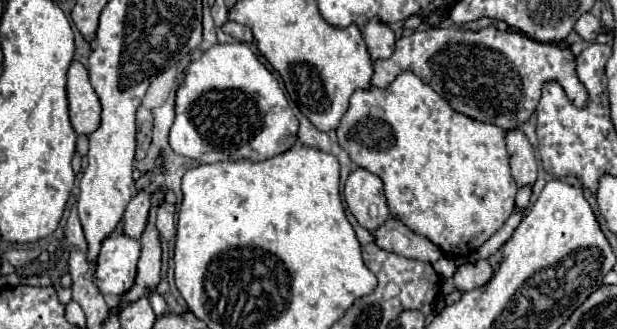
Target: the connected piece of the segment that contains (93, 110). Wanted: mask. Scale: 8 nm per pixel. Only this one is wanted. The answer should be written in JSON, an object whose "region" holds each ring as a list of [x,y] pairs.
{"region":[[[73,62],[67,72],[69,116],[77,134],[89,136],[101,124],[101,102],[89,82],[83,64]]]}

